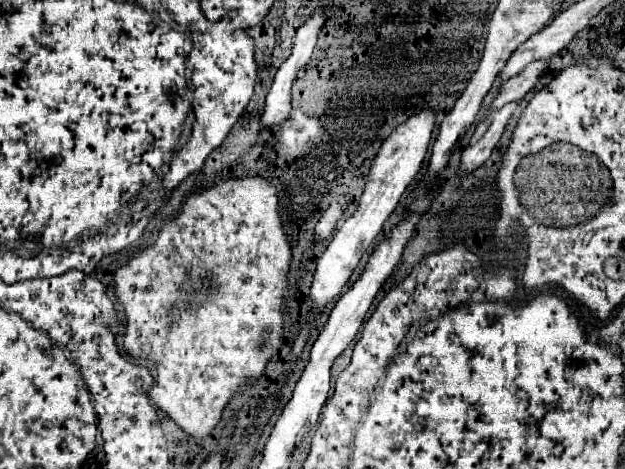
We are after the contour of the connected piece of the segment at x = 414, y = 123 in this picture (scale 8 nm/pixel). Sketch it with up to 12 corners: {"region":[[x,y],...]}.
{"region":[[435,113],[383,141],[357,211],[317,259],[315,317],[341,293],[417,177]]}

